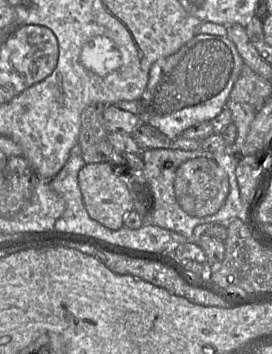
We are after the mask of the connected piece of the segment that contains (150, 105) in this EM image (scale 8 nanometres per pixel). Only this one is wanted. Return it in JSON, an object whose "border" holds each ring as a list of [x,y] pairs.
{"border":[[[196,34],[176,53],[154,62],[148,83],[139,99],[143,123],[175,138],[197,123],[210,121],[226,106],[244,61],[227,36]]]}

